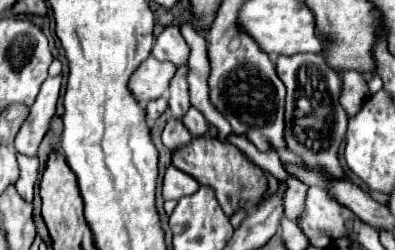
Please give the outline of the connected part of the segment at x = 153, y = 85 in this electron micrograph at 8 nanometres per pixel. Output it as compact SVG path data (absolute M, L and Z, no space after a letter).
M149 56L137 70L131 74L131 94L137 98L139 106L145 106L149 100L167 96L169 82L175 76L175 66L171 62L159 62Z

